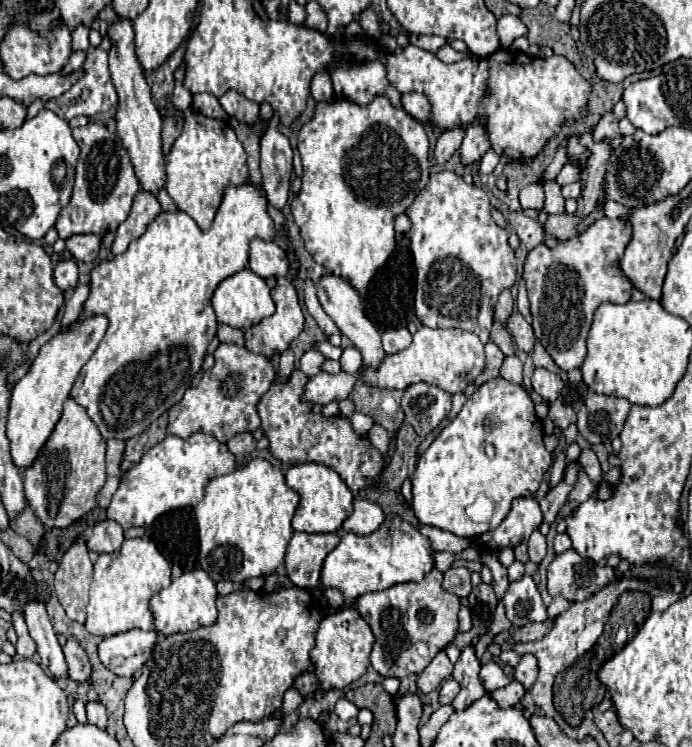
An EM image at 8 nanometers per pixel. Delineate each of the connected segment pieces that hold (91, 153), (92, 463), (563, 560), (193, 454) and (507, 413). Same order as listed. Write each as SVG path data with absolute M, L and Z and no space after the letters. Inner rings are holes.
M88 123L72 131L82 153L76 165L76 183L70 203L60 211L56 229L62 239L76 233L96 233L106 235L116 231L116 227L128 217L134 195L140 191L138 177L130 163L128 151L122 139L102 123Z
M68 397L66 403L64 403L62 417L56 423L52 435L42 445L36 461L30 467L24 469L26 499L28 499L30 507L34 509L36 517L42 521L44 527L68 527L68 525L72 525L74 521L78 521L82 515L86 515L88 511L92 511L96 507L96 493L100 491L100 487L106 481L104 455L106 455L106 441L102 439L96 423L88 417L88 413L82 405L78 405L72 397Z
M568 549L548 565L548 591L550 595L562 593L568 601L586 601L614 577L612 567L602 567Z
M194 433L190 439L166 435L164 441L150 447L138 463L122 473L120 487L106 509L106 517L118 521L124 531L130 527L148 527L156 517L172 509L198 505L208 479L232 473L238 467L240 463L236 455L230 453L228 445L220 443L212 435Z
M502 377L486 381L480 385L464 403L460 413L440 431L440 435L432 441L432 445L422 453L416 463L414 479L412 479L412 511L424 525L434 525L438 529L450 531L458 537L478 537L486 531L492 531L500 525L500 521L508 515L510 503L516 497L530 497L536 493L544 473L552 465L552 453L544 447L544 429L542 421L536 417L534 401L524 391L522 385L510 383ZM476 495L486 495L494 501L494 515L490 523L474 523L466 515L466 505L474 503Z

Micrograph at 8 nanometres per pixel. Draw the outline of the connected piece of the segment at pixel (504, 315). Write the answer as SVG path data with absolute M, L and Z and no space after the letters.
M504 289L498 297L498 303L494 307L494 319L502 325L506 325L506 321L510 319L510 315L514 313L514 299L510 295L510 289Z

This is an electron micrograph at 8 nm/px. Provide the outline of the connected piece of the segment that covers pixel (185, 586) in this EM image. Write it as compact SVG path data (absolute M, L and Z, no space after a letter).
M204 569L186 571L182 577L174 579L170 587L158 591L152 597L154 629L160 635L172 635L172 633L186 633L186 631L198 629L198 627L212 625L216 621L216 615L218 615L216 597L218 597L216 585L208 577L208 573L204 573Z

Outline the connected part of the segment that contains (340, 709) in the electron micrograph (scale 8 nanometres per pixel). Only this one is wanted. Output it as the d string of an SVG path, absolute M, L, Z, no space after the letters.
M346 697L338 699L334 711L336 711L336 715L338 715L342 721L348 721L348 719L352 719L352 717L358 715L358 707L356 707L354 703L350 703Z

